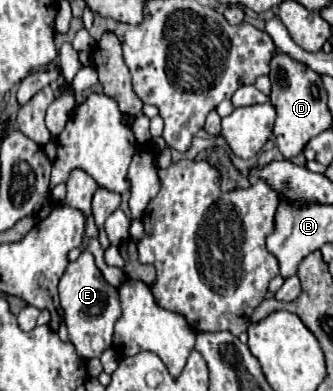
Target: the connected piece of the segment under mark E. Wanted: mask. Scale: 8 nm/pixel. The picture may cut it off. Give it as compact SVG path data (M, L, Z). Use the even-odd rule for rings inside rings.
M83 250L81 256L71 262L59 282L59 300L69 328L69 340L75 344L81 358L91 360L101 356L113 344L113 326L121 318L119 292L107 284L93 262L93 256Z

